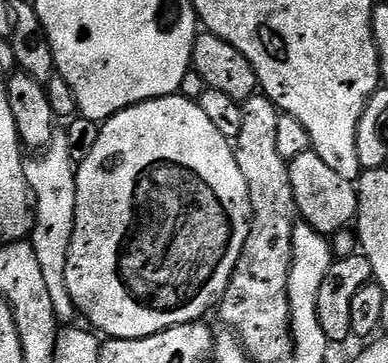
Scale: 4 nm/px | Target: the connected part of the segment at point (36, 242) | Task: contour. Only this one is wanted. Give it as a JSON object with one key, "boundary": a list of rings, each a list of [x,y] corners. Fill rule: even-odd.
{"boundary":[[[56,134],[52,136],[51,143],[47,145],[46,148],[42,149],[38,153],[39,156],[36,160],[28,159],[26,161],[25,167],[27,169],[27,187],[29,189],[30,195],[33,197],[33,223],[31,225],[31,231],[29,233],[29,243],[33,246],[33,250],[37,254],[37,263],[41,266],[41,274],[45,278],[45,287],[49,290],[49,298],[53,301],[53,310],[55,311],[55,317],[59,320],[60,325],[67,326],[72,323],[71,319],[76,319],[77,309],[73,298],[69,294],[69,286],[65,282],[65,266],[69,262],[69,242],[73,242],[73,230],[75,229],[75,174],[76,169],[73,167],[73,160],[71,164],[71,148],[67,145],[67,140],[62,134]]]}

